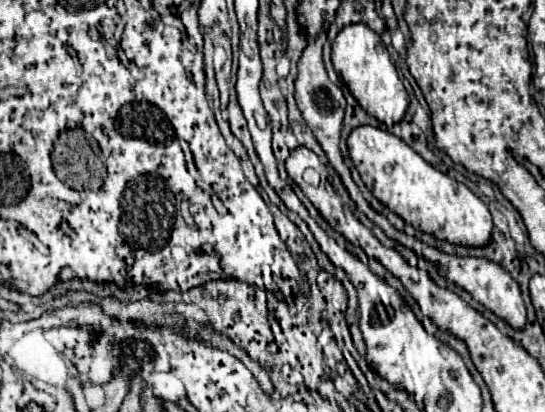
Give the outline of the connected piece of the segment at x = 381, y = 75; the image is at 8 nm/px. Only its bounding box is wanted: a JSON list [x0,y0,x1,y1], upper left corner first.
[332,25,410,127]

